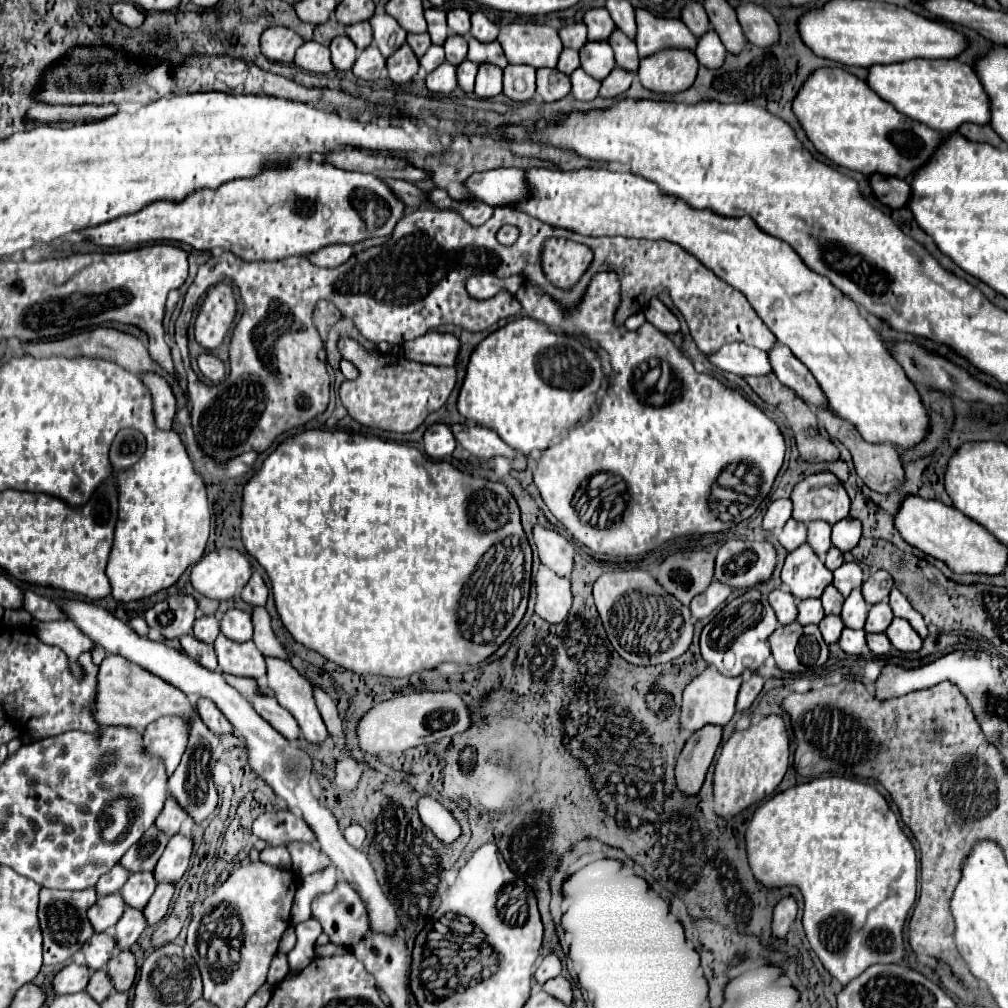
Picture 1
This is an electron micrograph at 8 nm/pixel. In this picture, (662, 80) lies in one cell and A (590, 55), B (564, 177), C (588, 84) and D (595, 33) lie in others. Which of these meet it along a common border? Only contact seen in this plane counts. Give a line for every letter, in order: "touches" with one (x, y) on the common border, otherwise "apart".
A: apart
B: apart
C: apart
D: apart

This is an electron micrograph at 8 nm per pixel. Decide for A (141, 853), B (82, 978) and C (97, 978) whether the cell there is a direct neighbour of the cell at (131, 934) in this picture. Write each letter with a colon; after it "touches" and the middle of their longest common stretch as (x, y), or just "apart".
A: apart
B: apart
C: apart

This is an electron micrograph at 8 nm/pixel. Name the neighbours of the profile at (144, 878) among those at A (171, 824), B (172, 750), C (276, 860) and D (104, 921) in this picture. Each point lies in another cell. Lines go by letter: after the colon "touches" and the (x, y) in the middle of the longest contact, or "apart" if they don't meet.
A: apart
B: apart
C: apart
D: touches (123, 899)

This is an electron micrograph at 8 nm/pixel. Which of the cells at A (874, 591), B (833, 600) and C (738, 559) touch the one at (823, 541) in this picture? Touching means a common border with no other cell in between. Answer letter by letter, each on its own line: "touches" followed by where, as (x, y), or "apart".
A: apart
B: apart
C: apart

